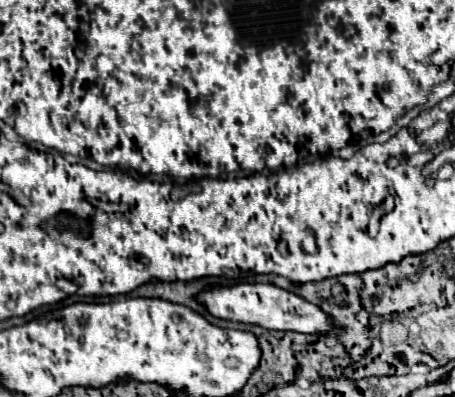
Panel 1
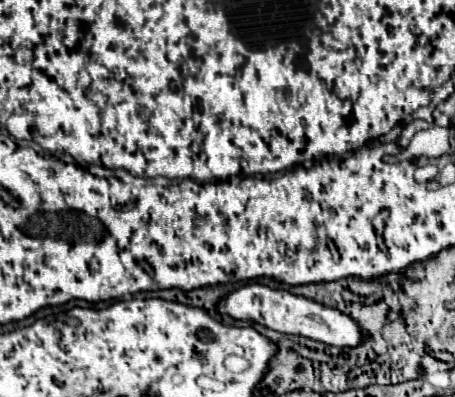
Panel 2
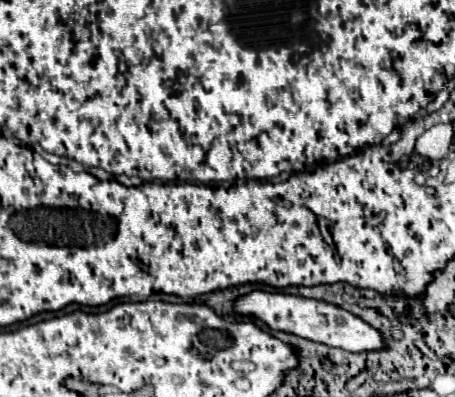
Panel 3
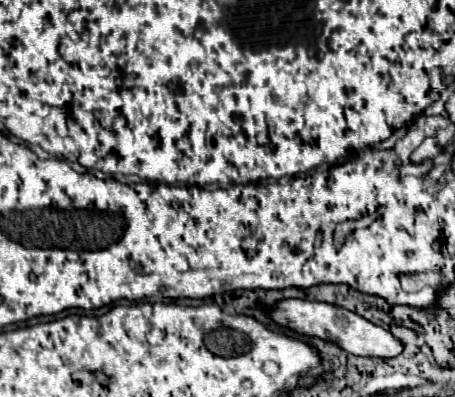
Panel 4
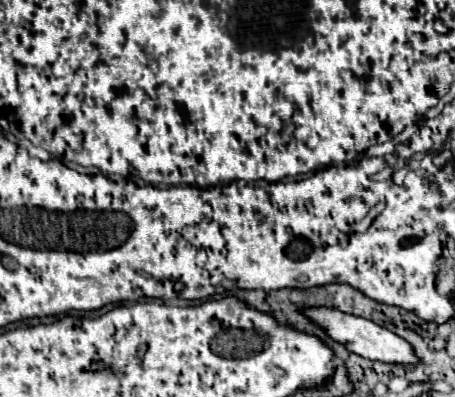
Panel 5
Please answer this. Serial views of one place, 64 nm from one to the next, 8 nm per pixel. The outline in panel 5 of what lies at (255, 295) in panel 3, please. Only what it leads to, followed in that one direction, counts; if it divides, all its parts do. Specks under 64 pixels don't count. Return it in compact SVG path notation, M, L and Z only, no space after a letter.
M310 308L310 310L306 310L306 316L312 318L316 324L320 324L336 342L344 344L350 352L354 352L362 358L368 358L374 362L396 364L396 366L416 366L420 362L418 356L414 354L414 348L404 338L400 338L398 334L394 334L394 332L390 332L390 330L386 330L366 318L344 314L334 308Z

